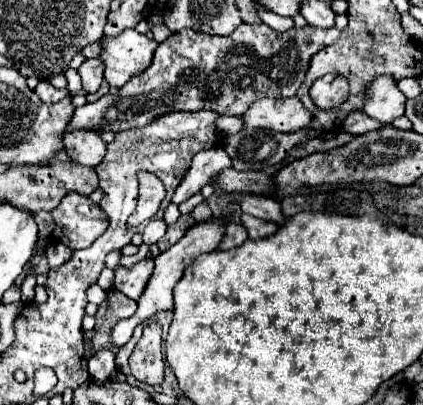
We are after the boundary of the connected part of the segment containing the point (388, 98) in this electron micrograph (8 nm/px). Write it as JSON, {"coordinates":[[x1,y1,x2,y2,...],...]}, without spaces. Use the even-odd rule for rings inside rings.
{"coordinates":[[389,76,373,80,373,84,367,90,367,100,363,110,379,120,381,124,391,124,395,118,405,114,405,96,397,88,395,80]]}

